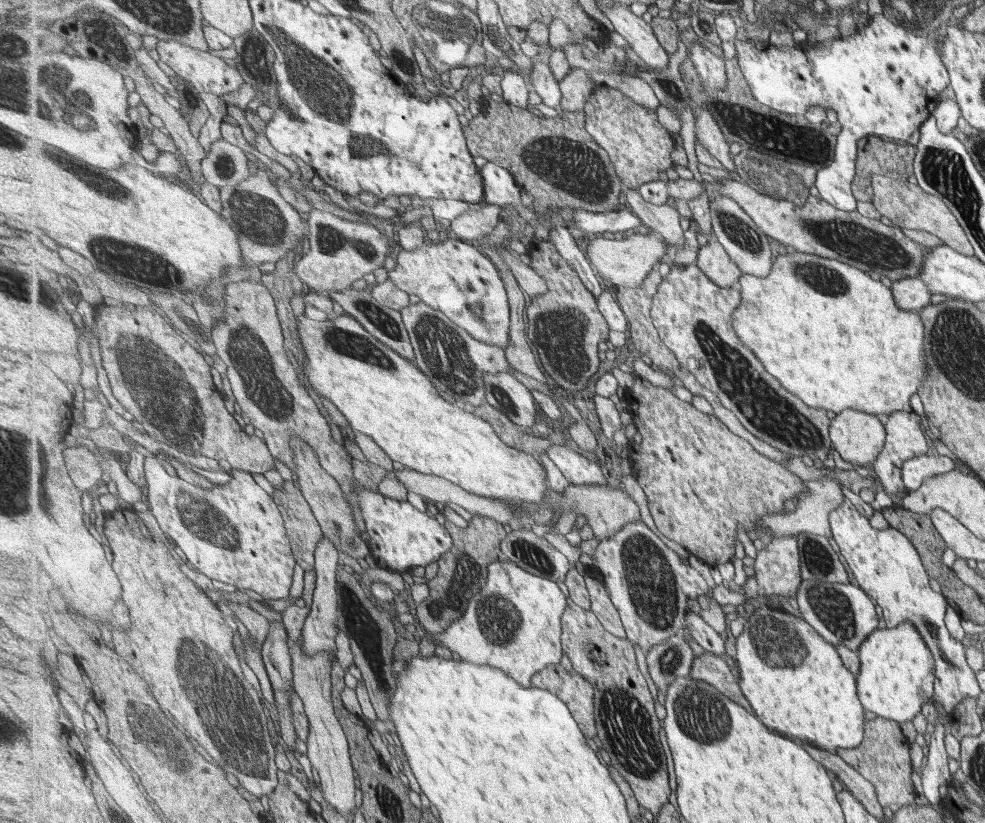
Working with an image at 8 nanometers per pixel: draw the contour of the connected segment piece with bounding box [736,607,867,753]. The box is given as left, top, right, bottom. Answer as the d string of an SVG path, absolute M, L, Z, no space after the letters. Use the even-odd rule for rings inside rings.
M762 607L755 608L736 640L741 687L753 703L754 712L772 730L788 738L798 736L804 738L804 742L808 741L833 753L838 753L840 748L858 748L865 739L867 708L859 693L857 674L846 666L838 647L793 611L784 614L784 618L794 624L790 628L798 628L798 638L804 638L806 646L785 655L786 658L792 658L786 668L770 668L750 632L752 616L758 610L762 610Z

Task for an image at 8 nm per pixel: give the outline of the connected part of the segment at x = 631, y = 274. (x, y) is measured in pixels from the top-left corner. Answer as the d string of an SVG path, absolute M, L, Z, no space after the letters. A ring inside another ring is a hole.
M653 229L649 233L634 233L628 238L608 239L598 237L592 239L588 247L588 256L591 262L599 270L599 275L607 282L614 282L616 289L622 287L640 288L649 274L658 268L659 264L668 260L670 242L660 237Z

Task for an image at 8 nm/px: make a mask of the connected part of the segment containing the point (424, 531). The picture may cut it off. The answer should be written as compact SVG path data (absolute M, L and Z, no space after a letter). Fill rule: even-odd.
M360 491L360 512L370 535L371 554L381 568L391 571L409 571L412 566L428 566L440 560L454 546L449 528L434 520L432 514L418 510L409 501L396 500L380 491Z

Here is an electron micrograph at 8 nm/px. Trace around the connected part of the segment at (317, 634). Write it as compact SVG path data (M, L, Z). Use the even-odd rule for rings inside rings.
M326 537L320 541L318 551L316 551L317 567L317 588L314 592L314 601L311 613L305 621L304 630L304 649L310 655L322 653L322 651L336 651L338 648L338 632L340 632L340 619L338 615L338 567L340 567L340 551L332 539Z

